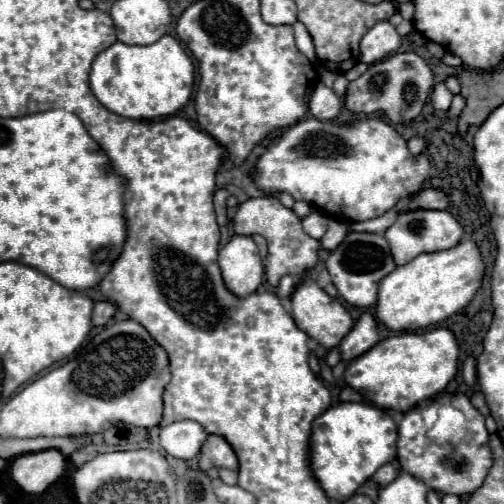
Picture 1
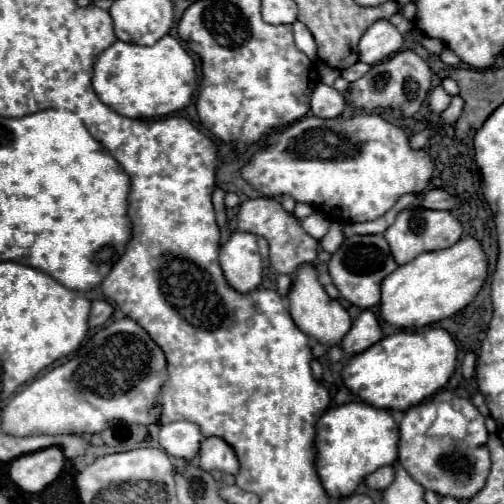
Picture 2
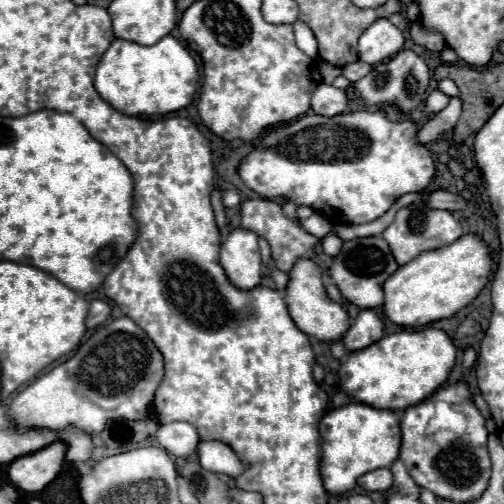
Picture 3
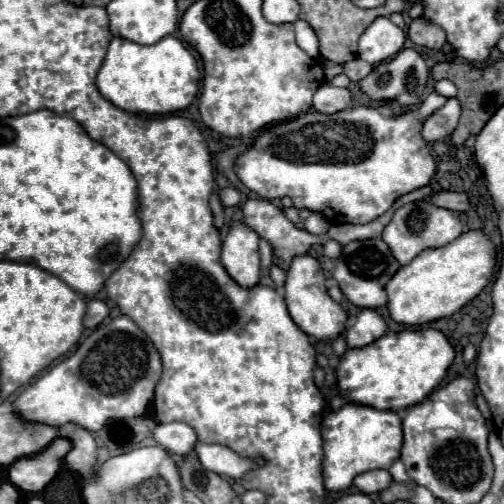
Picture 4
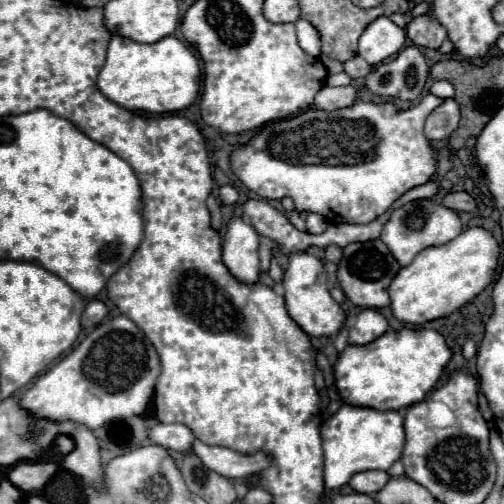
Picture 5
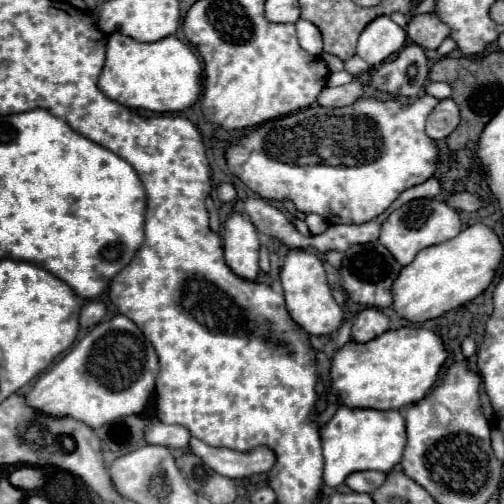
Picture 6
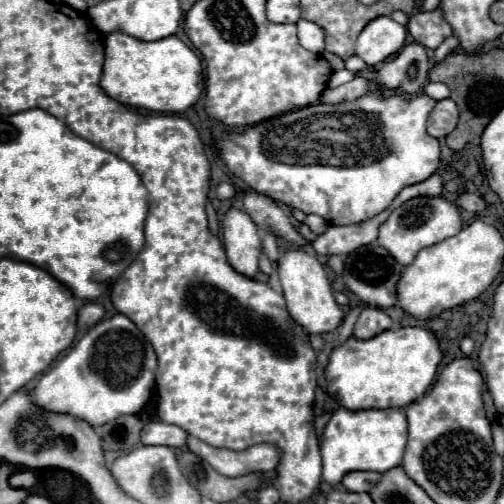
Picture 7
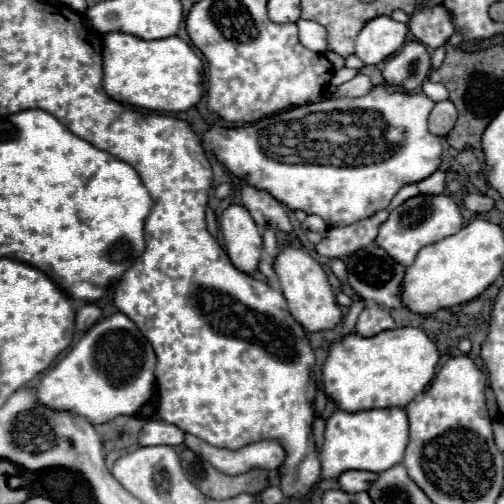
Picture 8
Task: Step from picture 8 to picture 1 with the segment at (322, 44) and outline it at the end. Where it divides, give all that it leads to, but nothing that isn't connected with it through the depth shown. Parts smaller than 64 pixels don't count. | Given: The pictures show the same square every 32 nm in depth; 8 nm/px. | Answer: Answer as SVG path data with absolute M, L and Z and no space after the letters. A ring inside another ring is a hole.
M296 22L296 24L294 24L294 36L296 36L296 46L298 46L298 50L300 50L310 62L314 62L314 60L316 60L316 56L314 56L314 44L312 44L312 38L310 38L306 26L300 24L300 22Z

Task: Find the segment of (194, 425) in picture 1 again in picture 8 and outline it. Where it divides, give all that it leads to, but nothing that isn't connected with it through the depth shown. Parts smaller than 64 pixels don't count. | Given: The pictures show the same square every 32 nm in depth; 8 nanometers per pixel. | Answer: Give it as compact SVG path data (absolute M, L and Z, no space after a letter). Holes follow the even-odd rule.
M150 420L144 424L140 436L140 446L154 446L154 444L166 444L166 446L180 446L184 444L184 432L174 426L160 420Z

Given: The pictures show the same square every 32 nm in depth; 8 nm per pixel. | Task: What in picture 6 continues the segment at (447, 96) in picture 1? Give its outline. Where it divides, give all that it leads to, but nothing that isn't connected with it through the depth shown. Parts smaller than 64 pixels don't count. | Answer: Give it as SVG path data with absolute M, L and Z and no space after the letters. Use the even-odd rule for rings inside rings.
M424 94L408 106L396 100L380 102L374 98L360 98L344 108L310 106L302 112L270 120L252 130L244 140L230 144L226 152L228 168L262 198L292 200L296 210L320 214L328 224L364 224L380 216L404 190L434 176L438 148L426 136L424 124L438 102L434 96Z

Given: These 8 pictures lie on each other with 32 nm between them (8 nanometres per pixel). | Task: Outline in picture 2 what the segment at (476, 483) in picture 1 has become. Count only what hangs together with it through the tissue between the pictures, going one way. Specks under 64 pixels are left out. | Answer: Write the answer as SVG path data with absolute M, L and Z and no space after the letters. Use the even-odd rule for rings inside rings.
M442 390L438 392L432 402L450 402L454 408L458 408L466 420L468 420L468 430L462 440L452 440L450 436L444 438L432 438L426 434L428 430L428 402L418 404L404 412L404 418L400 422L400 442L398 442L398 462L404 466L404 470L420 484L424 484L426 490L432 490L440 496L454 496L458 500L472 498L486 482L488 472L490 472L490 452L486 446L488 440L488 430L484 426L484 416L474 408L470 402L470 396L462 390Z

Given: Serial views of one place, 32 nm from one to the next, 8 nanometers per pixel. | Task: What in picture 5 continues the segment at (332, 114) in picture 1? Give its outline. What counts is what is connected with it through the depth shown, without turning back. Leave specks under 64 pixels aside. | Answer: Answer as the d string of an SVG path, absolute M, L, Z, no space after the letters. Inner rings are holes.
M322 86L320 92L314 98L314 106L318 110L326 110L326 112L334 112L346 106L352 106L356 98L356 88L354 86L340 86L340 88L332 88L332 86Z

